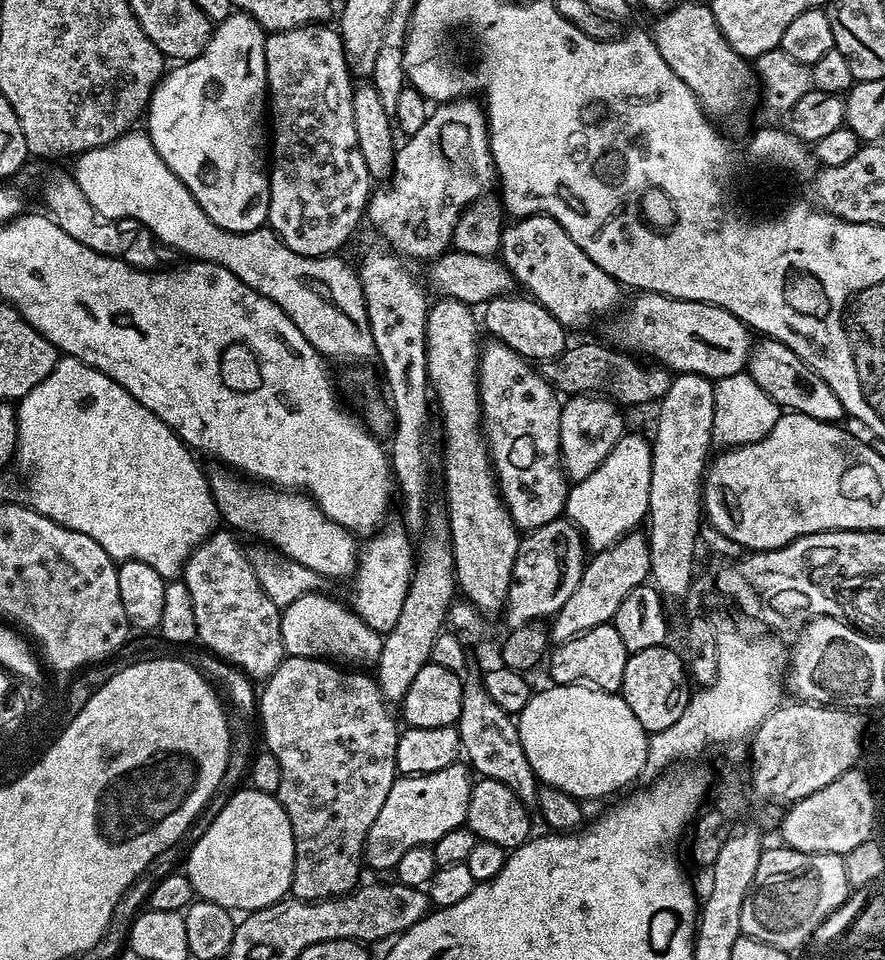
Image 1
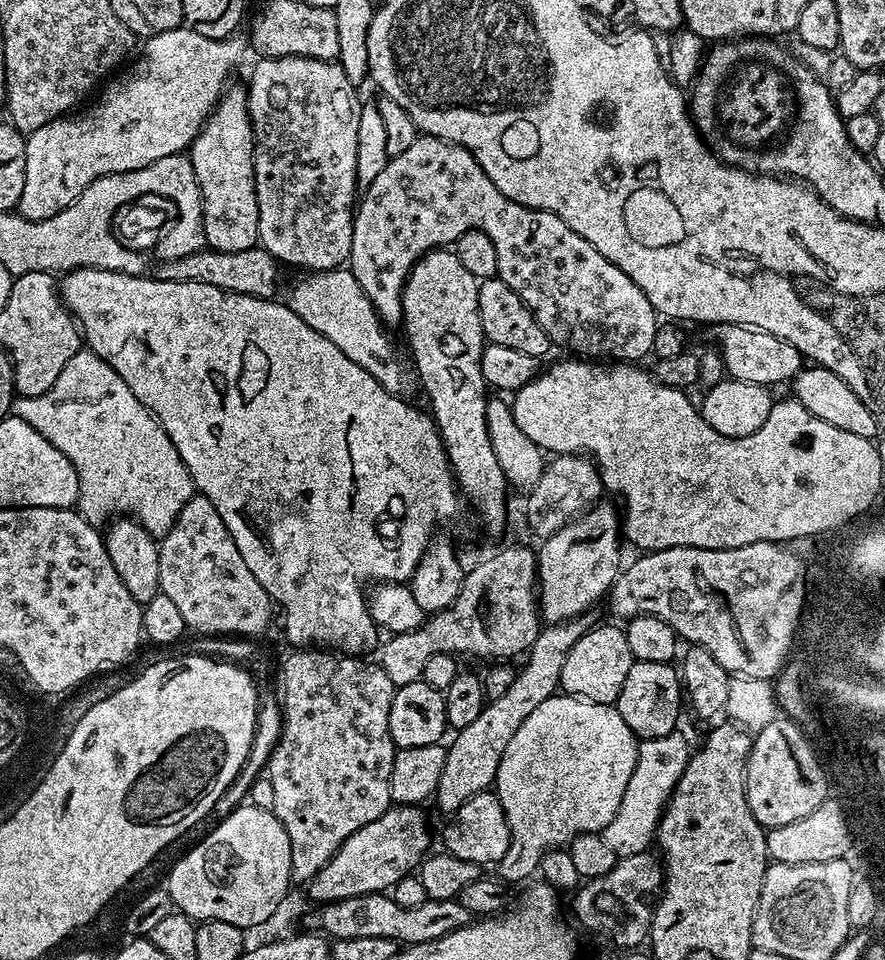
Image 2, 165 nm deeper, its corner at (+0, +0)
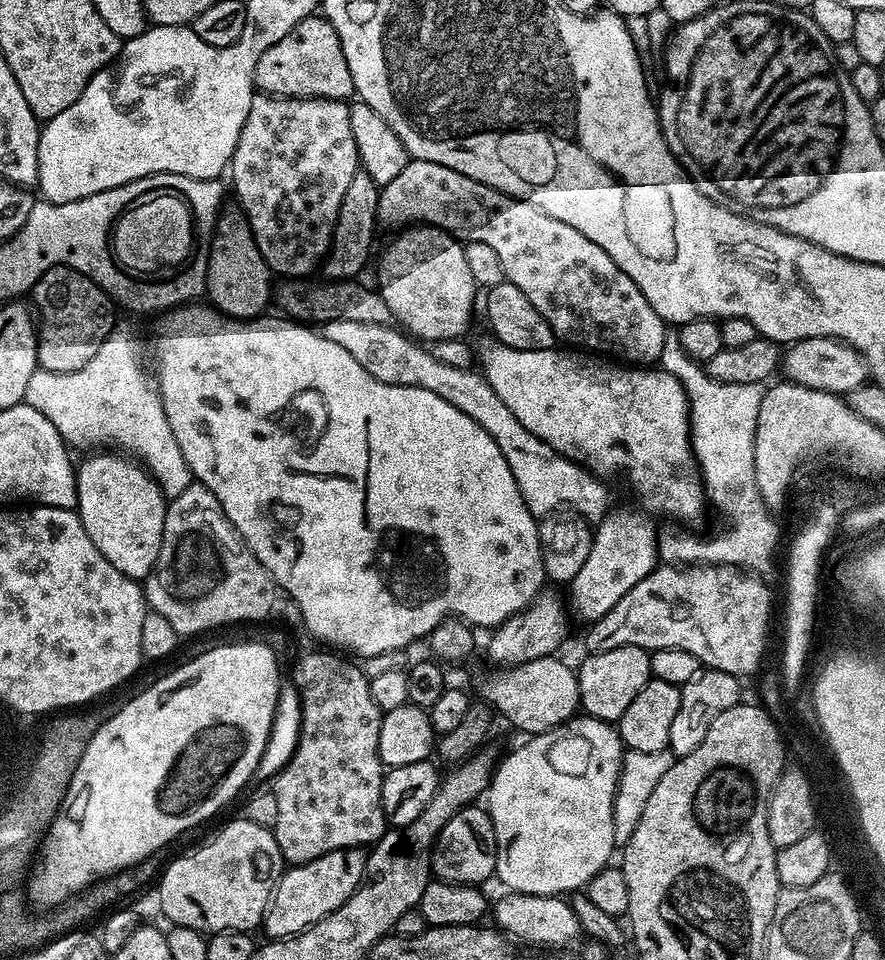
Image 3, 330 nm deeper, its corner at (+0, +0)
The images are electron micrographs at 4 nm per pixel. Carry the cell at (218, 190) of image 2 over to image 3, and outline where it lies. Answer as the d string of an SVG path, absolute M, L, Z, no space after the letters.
M233 210L233 212L221 211L220 217L216 220L216 233L211 233L210 243L207 245L208 264L206 267L206 296L209 296L211 307L215 308L221 316L231 316L234 320L251 320L259 317L265 311L264 308L274 296L273 273L268 267L268 263L262 258L258 250L258 242L254 242L254 234L248 225L248 219L243 212Z

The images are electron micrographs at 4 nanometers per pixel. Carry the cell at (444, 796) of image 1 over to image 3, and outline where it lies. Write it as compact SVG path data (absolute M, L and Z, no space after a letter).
M364 848L334 850L314 858L309 864L297 864L287 870L289 872L285 871L272 889L272 899L262 921L262 932L273 940L282 940L306 931L351 898L366 875L366 852Z

